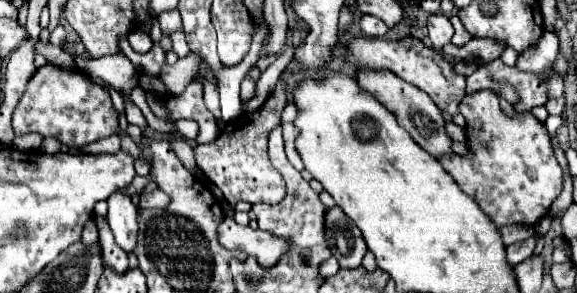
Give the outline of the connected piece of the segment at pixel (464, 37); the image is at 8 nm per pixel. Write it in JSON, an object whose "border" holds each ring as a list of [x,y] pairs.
{"border":[[[450,16],[450,22],[452,22],[454,30],[456,30],[456,34],[454,34],[454,38],[452,38],[452,44],[454,44],[454,46],[464,46],[472,36],[466,32],[466,28],[462,26],[462,22],[460,22],[458,16]]]}

